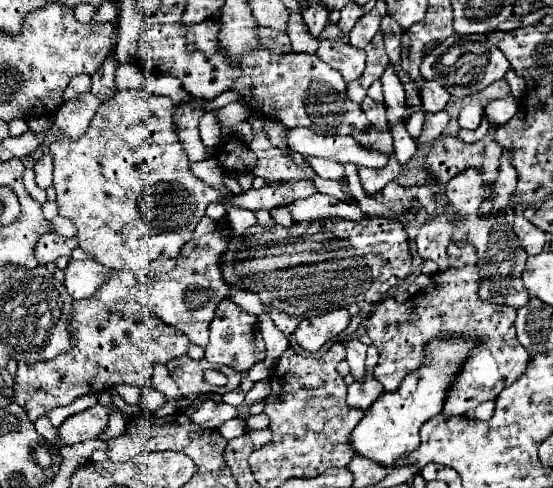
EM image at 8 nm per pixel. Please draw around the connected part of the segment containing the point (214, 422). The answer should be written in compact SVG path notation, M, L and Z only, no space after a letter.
M207 399L191 417L191 421L199 423L205 429L217 429L221 423L235 419L237 417L237 409L227 405L227 403L217 403L213 399Z

